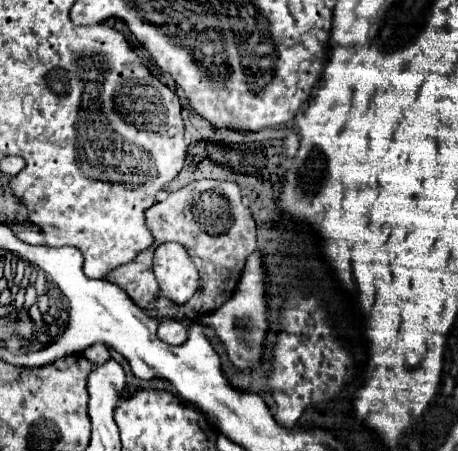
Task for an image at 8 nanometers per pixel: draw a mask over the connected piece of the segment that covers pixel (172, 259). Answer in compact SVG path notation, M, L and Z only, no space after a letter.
M176 242L156 248L154 274L160 290L174 304L188 302L200 286L200 274L192 264L192 258Z

